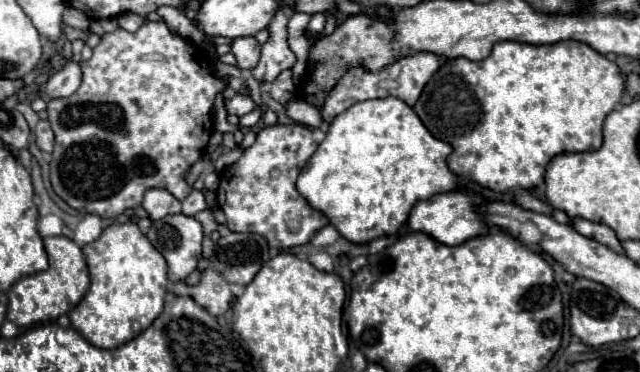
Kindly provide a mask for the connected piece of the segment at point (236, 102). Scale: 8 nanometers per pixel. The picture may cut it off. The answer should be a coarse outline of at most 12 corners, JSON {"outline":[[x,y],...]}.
{"outline":[[236,93],[226,101],[230,115],[242,117],[254,109],[246,93]]}

